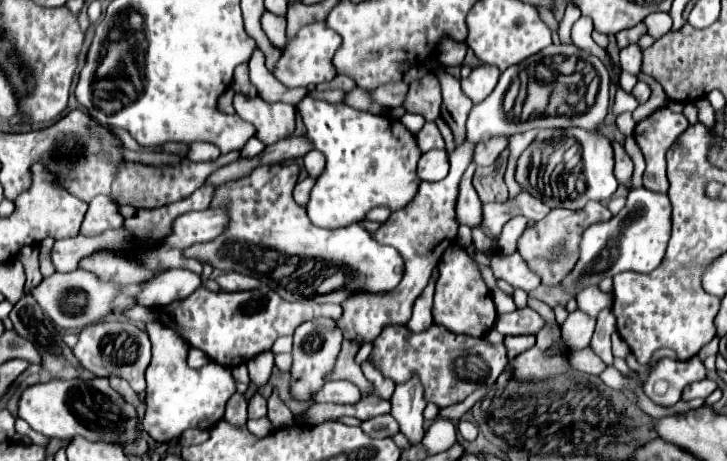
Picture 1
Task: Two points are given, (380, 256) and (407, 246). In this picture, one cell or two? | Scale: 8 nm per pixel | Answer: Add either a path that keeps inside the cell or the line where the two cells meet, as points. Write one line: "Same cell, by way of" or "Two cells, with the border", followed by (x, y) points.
Two cells, with the border (402, 278), (405, 267), (404, 260), (400, 253), (398, 253), (398, 250), (392, 246), (382, 245), (380, 242), (374, 241), (372, 234)

